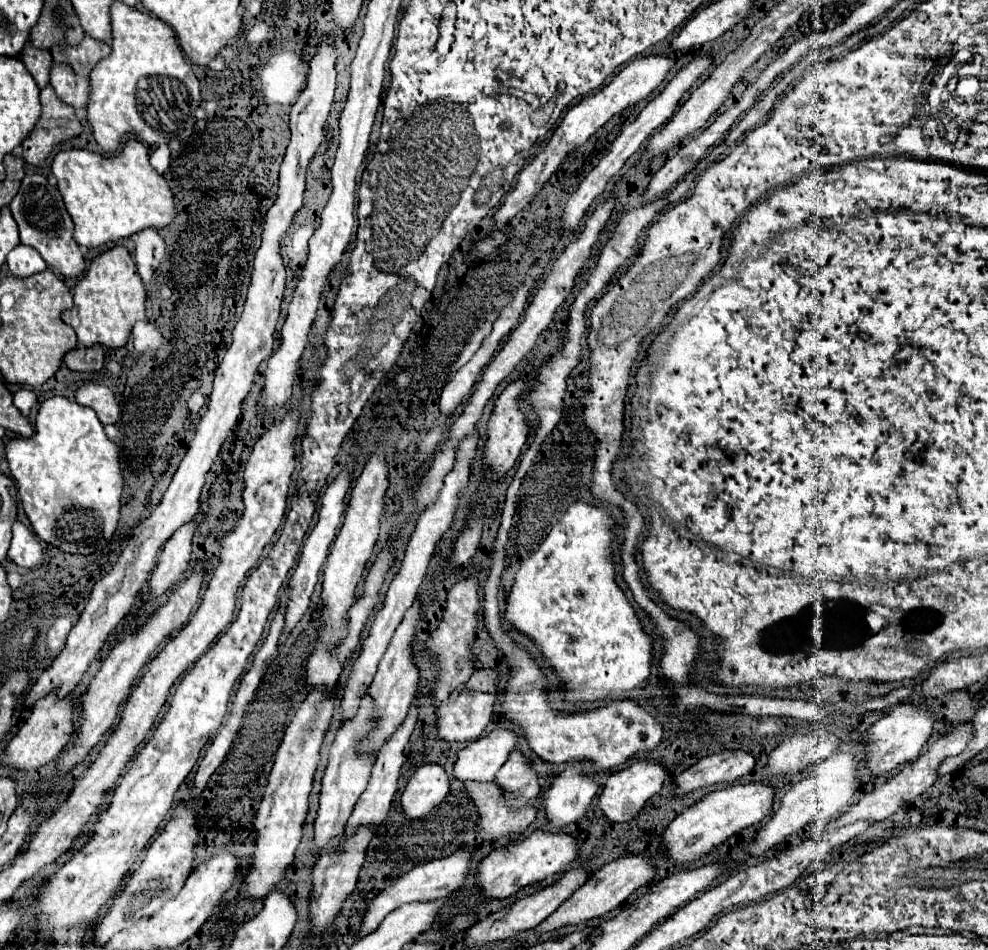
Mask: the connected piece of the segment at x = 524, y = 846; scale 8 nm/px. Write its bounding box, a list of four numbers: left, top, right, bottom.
[477,829,579,899]

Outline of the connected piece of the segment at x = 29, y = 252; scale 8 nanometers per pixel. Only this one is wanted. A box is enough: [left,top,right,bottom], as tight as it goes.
[7,243,47,277]

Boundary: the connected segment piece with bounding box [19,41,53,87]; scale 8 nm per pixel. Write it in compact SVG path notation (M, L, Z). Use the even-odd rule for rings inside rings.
M29 41L23 47L19 59L23 61L23 65L27 67L27 71L33 75L33 79L37 81L39 87L49 83L49 67L51 67L51 53L47 49L35 49Z

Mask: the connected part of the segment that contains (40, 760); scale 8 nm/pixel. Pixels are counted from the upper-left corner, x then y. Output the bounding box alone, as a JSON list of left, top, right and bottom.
[3,691,77,771]

